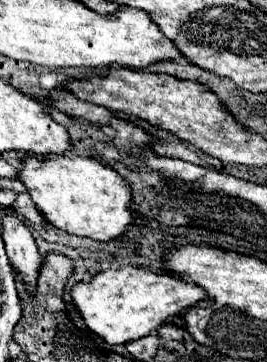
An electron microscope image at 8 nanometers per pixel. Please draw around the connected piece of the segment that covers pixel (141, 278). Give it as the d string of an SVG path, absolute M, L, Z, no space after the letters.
M134 266L104 270L92 280L80 282L72 288L72 300L78 306L86 326L108 344L126 344L152 334L172 316L198 304L202 298L206 298L206 292L196 284L180 280L168 272L152 272Z

